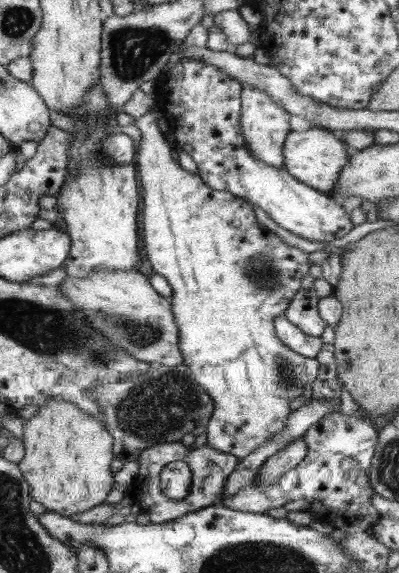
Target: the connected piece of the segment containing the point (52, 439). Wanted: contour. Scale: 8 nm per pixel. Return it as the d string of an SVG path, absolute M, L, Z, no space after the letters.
M48 397L46 403L38 407L29 419L24 421L24 433L21 440L25 455L17 464L24 480L30 486L31 498L45 506L46 511L71 517L80 512L106 502L112 486L114 486L114 473L110 463L115 459L113 453L113 439L105 426L105 421L98 417L84 413L78 405L68 399L54 399Z

